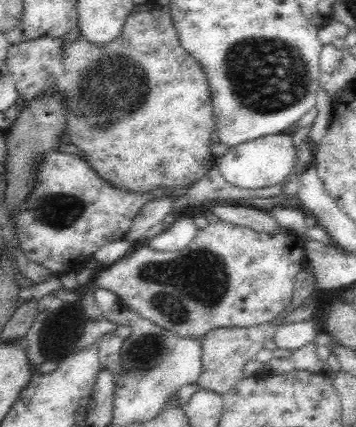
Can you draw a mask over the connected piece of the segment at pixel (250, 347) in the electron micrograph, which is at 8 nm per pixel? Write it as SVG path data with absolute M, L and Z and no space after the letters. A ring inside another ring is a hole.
M313 301L309 307L298 307L281 316L277 322L269 322L262 325L248 327L225 327L211 328L201 338L202 348L202 370L197 378L200 388L209 389L217 394L224 395L229 392L242 378L245 378L245 366L256 360L258 353L264 348L265 340L274 338L277 329L284 324L299 322L303 319L309 320L319 310L319 306Z

